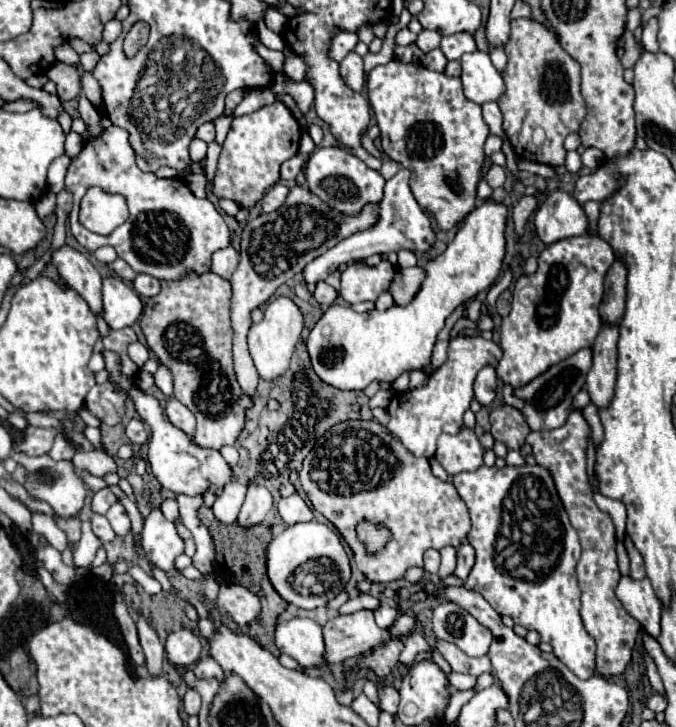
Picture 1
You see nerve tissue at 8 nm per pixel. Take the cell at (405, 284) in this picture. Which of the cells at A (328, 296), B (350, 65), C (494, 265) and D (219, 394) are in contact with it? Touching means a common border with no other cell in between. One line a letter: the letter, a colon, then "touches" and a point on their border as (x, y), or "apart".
A: apart
B: apart
C: touches (416, 292)
D: apart

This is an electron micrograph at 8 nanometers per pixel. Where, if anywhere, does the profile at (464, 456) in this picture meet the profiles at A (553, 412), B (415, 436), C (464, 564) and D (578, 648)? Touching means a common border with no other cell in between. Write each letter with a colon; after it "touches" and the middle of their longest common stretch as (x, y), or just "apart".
A: apart
B: touches (445, 433)
C: apart
D: touches (467, 470)

